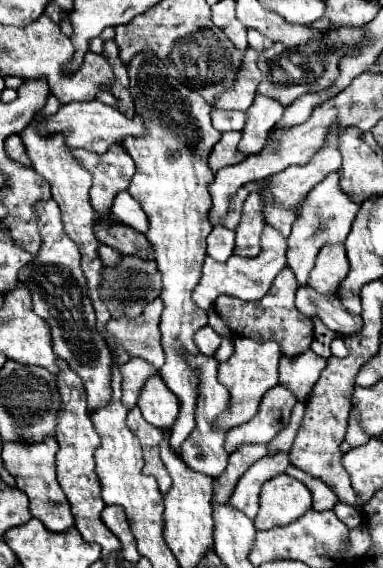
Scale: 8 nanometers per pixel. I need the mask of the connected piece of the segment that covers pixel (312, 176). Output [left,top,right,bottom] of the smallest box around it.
[267,131,341,209]

